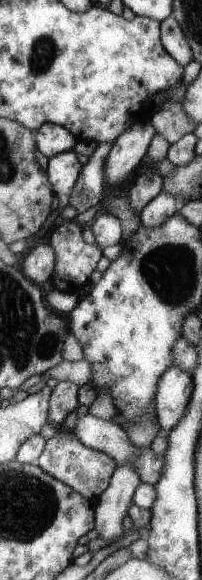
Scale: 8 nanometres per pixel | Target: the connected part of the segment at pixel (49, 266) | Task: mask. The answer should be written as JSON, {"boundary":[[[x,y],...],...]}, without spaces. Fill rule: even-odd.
{"boundary":[[[38,243],[24,255],[21,272],[36,286],[44,287],[49,282],[54,263],[54,249],[49,244]]]}

